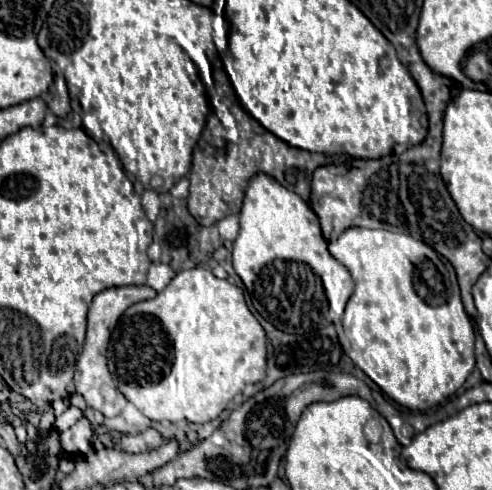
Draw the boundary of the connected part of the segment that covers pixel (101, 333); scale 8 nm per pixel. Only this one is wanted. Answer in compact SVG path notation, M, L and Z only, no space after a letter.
M147 284L143 286L121 286L121 288L107 288L103 292L99 292L93 302L89 306L89 316L87 316L87 340L85 340L85 346L83 346L83 352L77 360L77 370L75 370L75 386L77 386L77 394L81 394L85 398L85 402L103 412L103 416L107 418L113 418L117 414L123 412L123 408L127 406L127 398L115 388L113 384L113 378L109 374L107 358L105 358L105 352L107 352L107 346L109 346L109 338L111 338L111 332L113 328L117 326L119 322L119 316L135 302L141 302L141 300L147 300L147 298L155 298L155 290Z

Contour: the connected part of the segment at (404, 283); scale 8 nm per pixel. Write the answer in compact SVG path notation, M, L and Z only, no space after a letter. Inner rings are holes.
M349 228L329 244L329 252L347 266L355 280L355 292L343 314L343 330L348 341L348 345L341 345L343 352L389 398L410 412L424 413L454 395L475 368L475 334L471 320L463 310L453 266L427 244L411 238L409 234L389 230ZM417 278L421 284L427 284L425 292L417 290Z

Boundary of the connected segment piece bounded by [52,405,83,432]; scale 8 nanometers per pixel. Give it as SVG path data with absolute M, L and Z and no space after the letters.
M70 405L67 410L58 417L52 427L56 428L59 432L63 432L73 426L81 417L83 412L79 408Z

